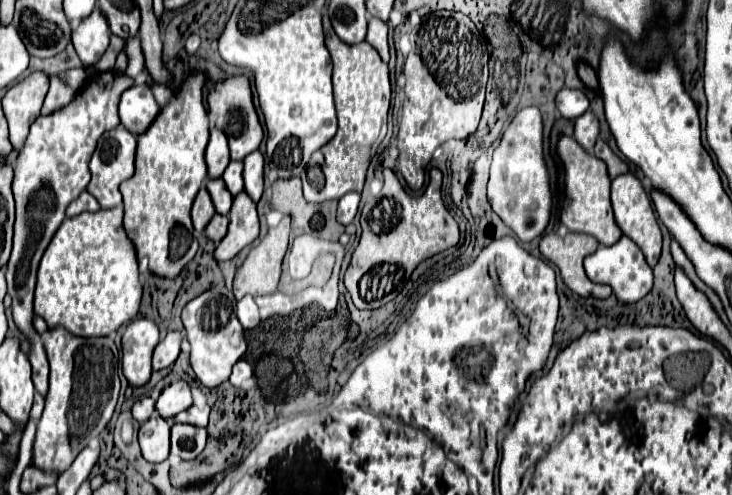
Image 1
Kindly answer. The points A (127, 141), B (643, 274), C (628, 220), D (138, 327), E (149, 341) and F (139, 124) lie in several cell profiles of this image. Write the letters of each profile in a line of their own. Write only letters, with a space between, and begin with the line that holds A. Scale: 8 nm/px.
A
B
C
D E
F

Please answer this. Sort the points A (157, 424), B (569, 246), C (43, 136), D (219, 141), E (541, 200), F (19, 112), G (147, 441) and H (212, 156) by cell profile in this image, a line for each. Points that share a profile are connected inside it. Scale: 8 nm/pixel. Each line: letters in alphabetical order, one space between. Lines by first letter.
A G
B
C
D H
E
F

